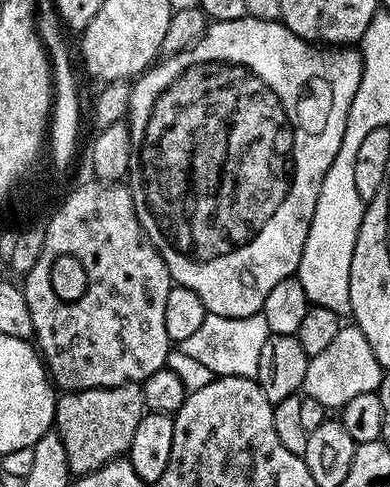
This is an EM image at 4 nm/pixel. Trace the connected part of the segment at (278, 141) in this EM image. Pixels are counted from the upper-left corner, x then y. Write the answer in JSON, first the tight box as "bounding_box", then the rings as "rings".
{"bounding_box":[128,17,362,318],"rings":[[[247,17],[245,20],[237,18],[231,22],[211,21],[198,41],[192,43],[186,50],[180,51],[178,54],[171,54],[155,61],[150,69],[145,71],[133,83],[128,111],[128,125],[130,128],[128,185],[130,187],[130,195],[134,198],[136,216],[142,226],[142,230],[146,234],[146,239],[160,252],[160,256],[170,273],[171,283],[184,288],[192,288],[192,292],[196,292],[196,296],[200,296],[207,314],[232,318],[246,318],[257,314],[261,311],[268,292],[272,292],[272,288],[276,288],[276,284],[280,284],[280,280],[293,278],[297,275],[298,265],[304,252],[304,240],[308,240],[308,228],[312,224],[314,213],[316,212],[316,200],[320,196],[320,184],[324,184],[324,176],[328,172],[328,168],[332,168],[332,160],[336,160],[336,152],[340,152],[340,140],[344,140],[344,124],[348,124],[348,112],[352,108],[352,100],[356,96],[356,88],[360,88],[361,75],[362,55],[357,49],[323,48],[321,45],[305,42],[300,36],[296,36],[286,26],[283,26],[281,21],[269,22],[268,20],[255,20],[255,18]]]}

